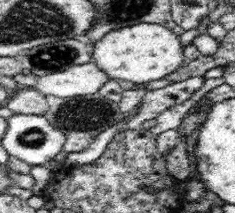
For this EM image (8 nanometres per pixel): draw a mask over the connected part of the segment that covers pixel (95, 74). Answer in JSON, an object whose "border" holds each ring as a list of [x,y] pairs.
{"border":[[[95,62],[83,63],[83,65],[72,65],[65,71],[56,71],[49,75],[44,75],[38,79],[35,86],[44,96],[57,96],[70,98],[97,93],[110,77]]]}

